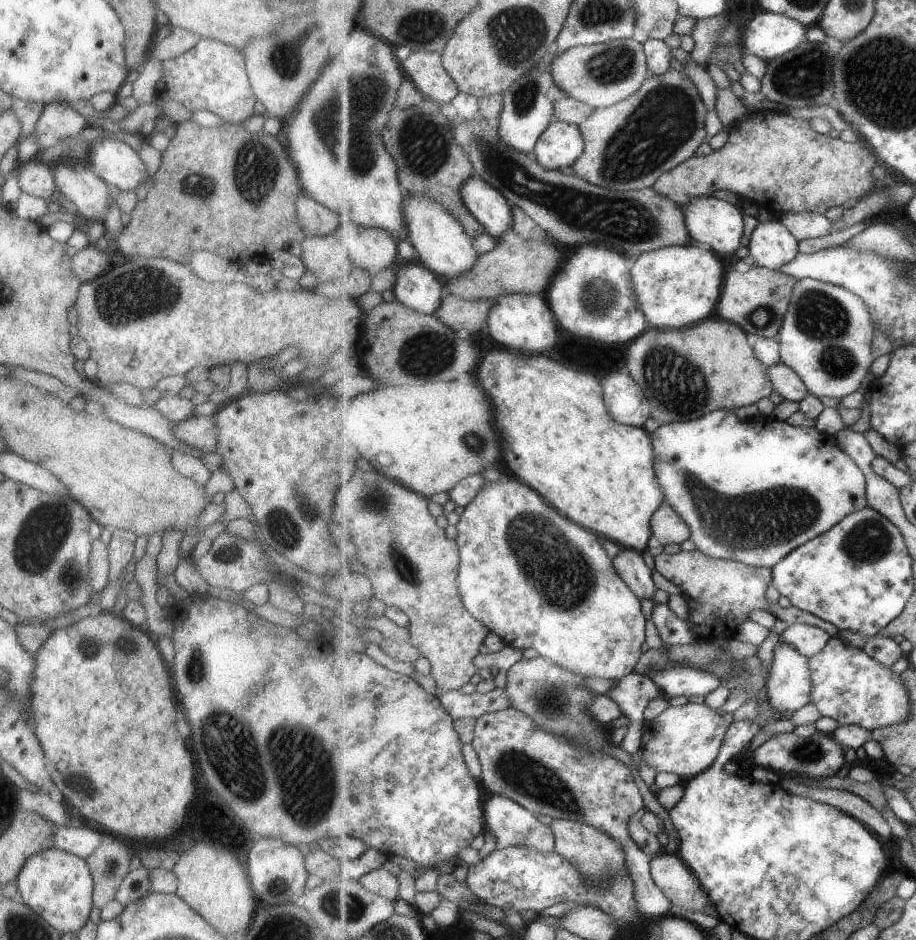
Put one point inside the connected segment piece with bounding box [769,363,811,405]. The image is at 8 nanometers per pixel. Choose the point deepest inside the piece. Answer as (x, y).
(787, 382)

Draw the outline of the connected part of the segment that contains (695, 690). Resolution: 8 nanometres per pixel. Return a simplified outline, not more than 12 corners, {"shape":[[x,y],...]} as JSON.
{"shape":[[670,663],[647,674],[668,698],[709,696],[719,676]]}

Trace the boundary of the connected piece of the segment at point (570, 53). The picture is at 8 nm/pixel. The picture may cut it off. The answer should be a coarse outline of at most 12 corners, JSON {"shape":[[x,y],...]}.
{"shape":[[633,38],[569,48],[557,87],[597,109],[634,95],[652,75]]}

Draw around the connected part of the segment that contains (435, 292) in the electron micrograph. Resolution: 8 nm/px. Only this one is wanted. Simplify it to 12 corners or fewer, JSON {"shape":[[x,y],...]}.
{"shape":[[419,261],[399,264],[396,300],[435,315],[447,290]]}

